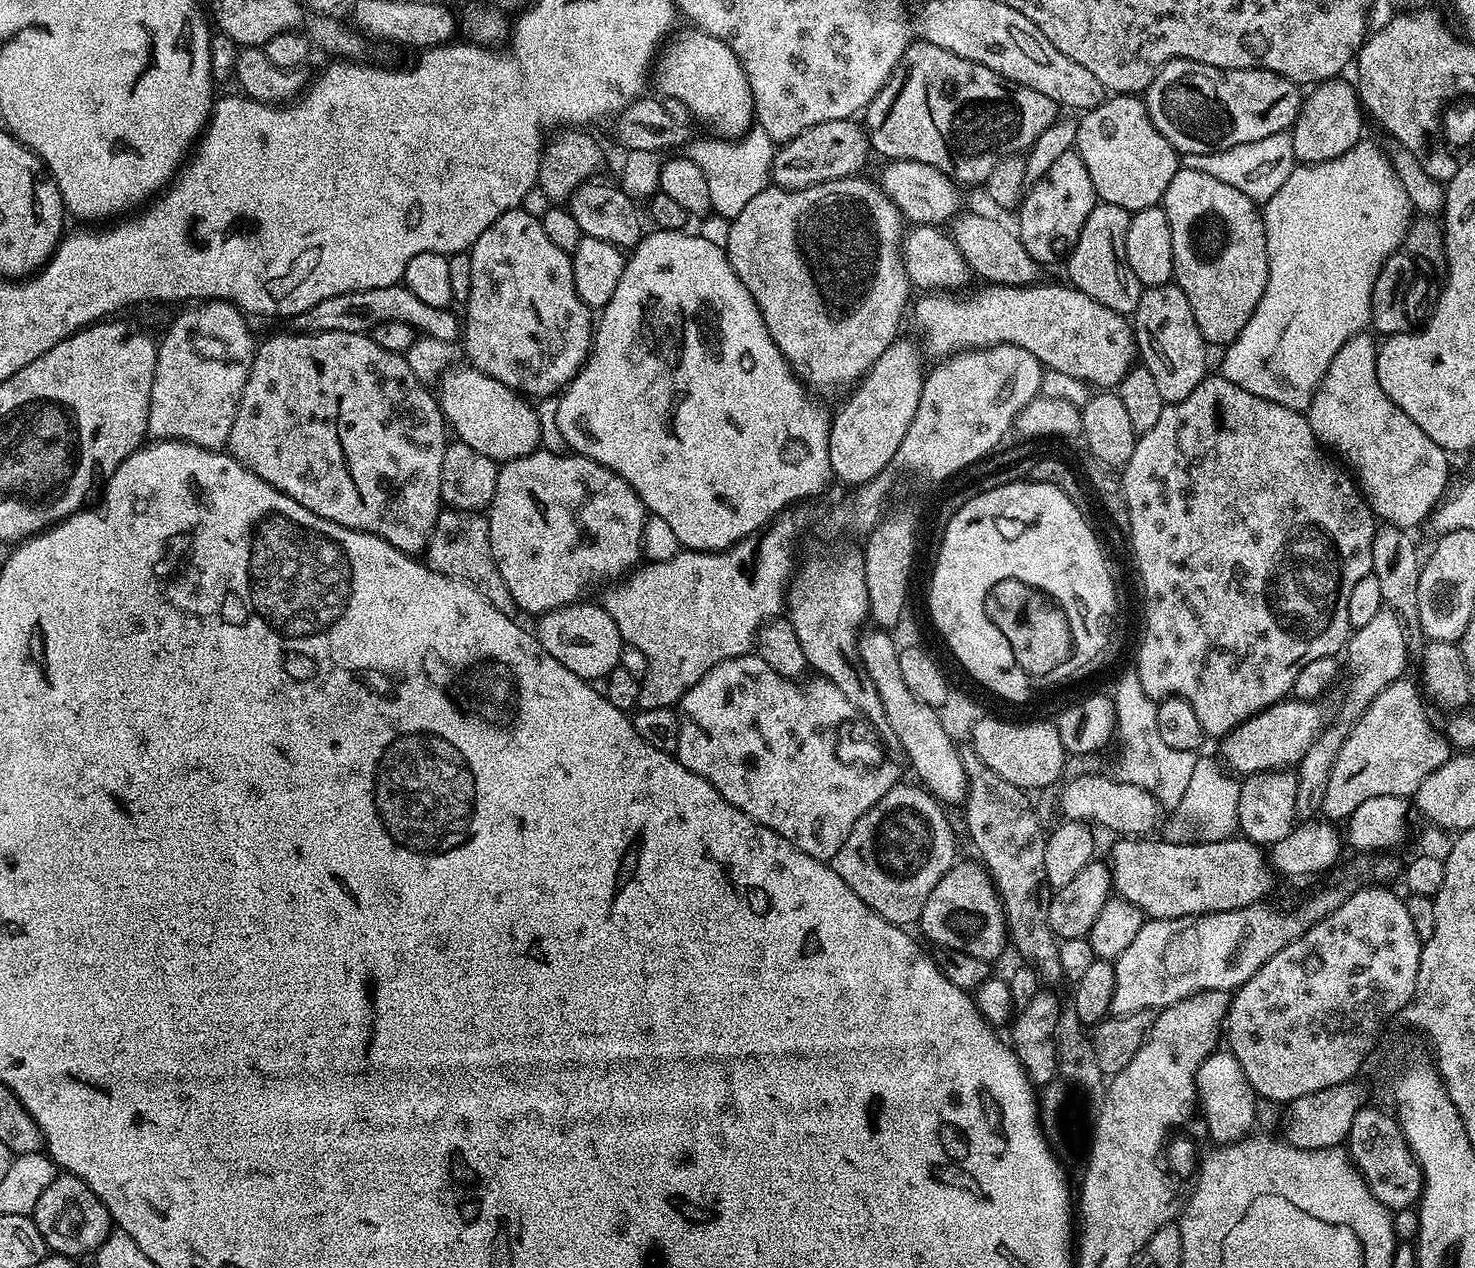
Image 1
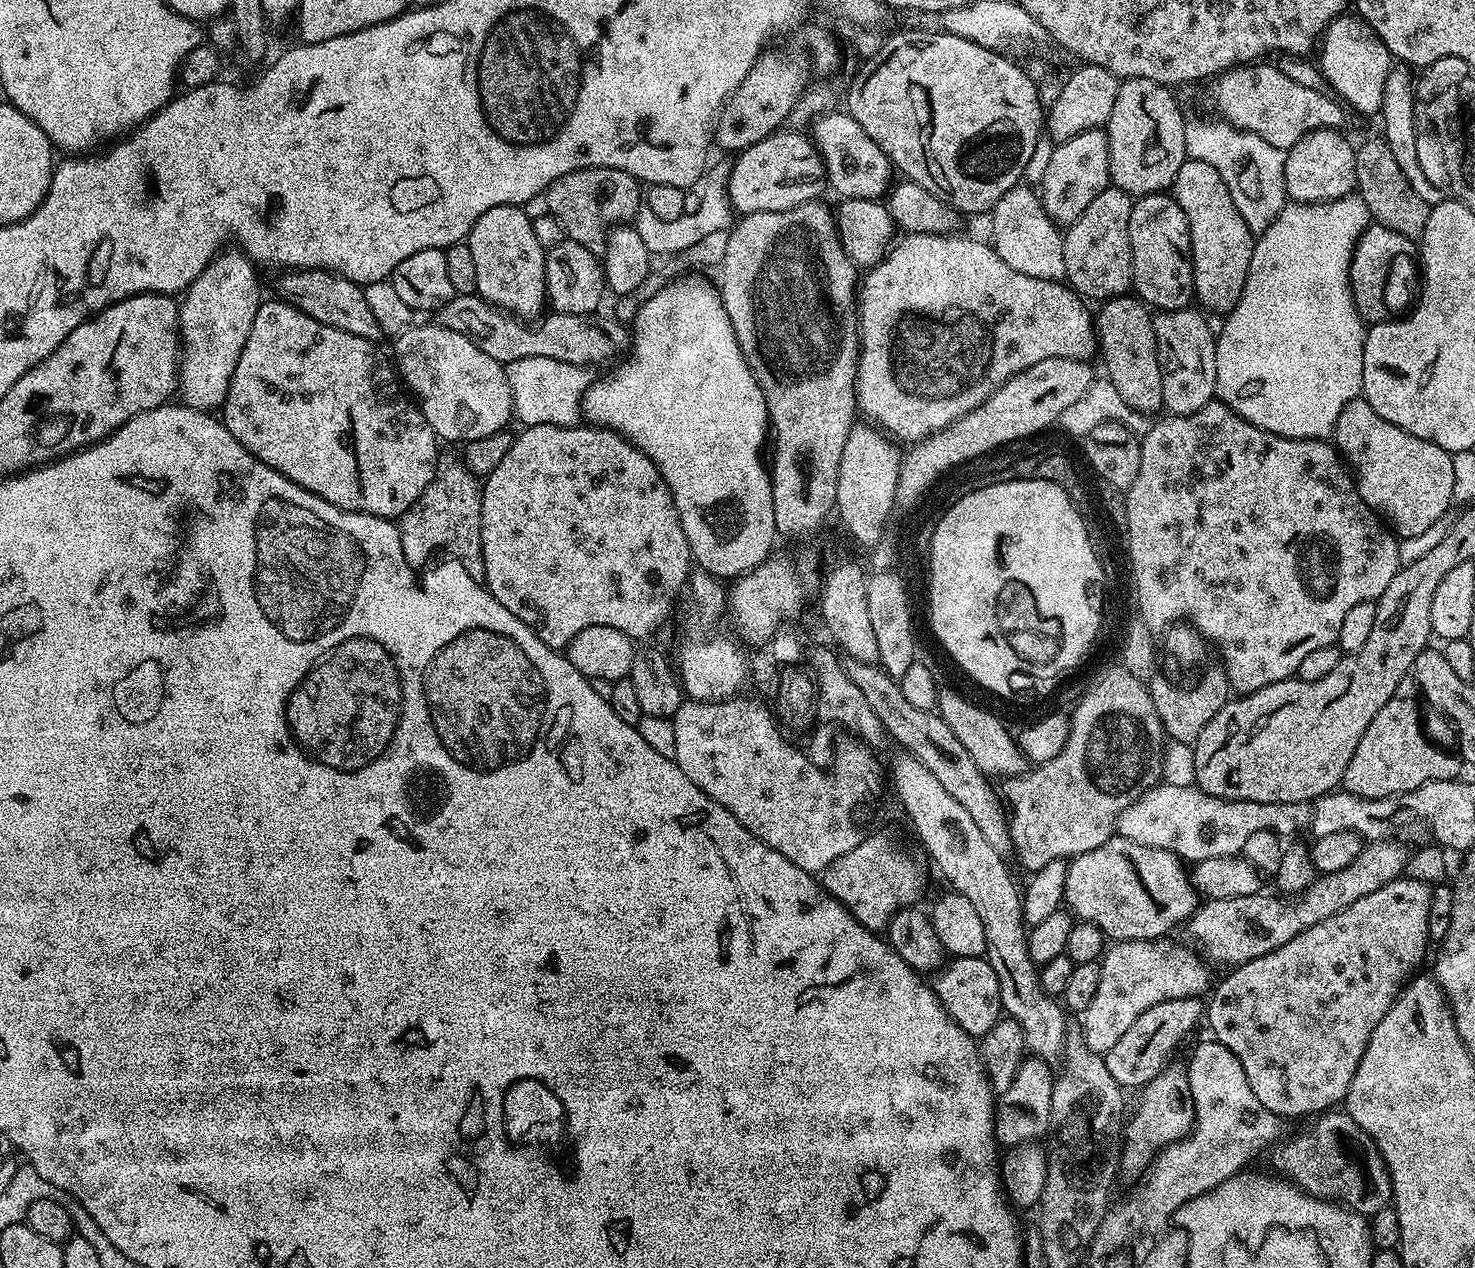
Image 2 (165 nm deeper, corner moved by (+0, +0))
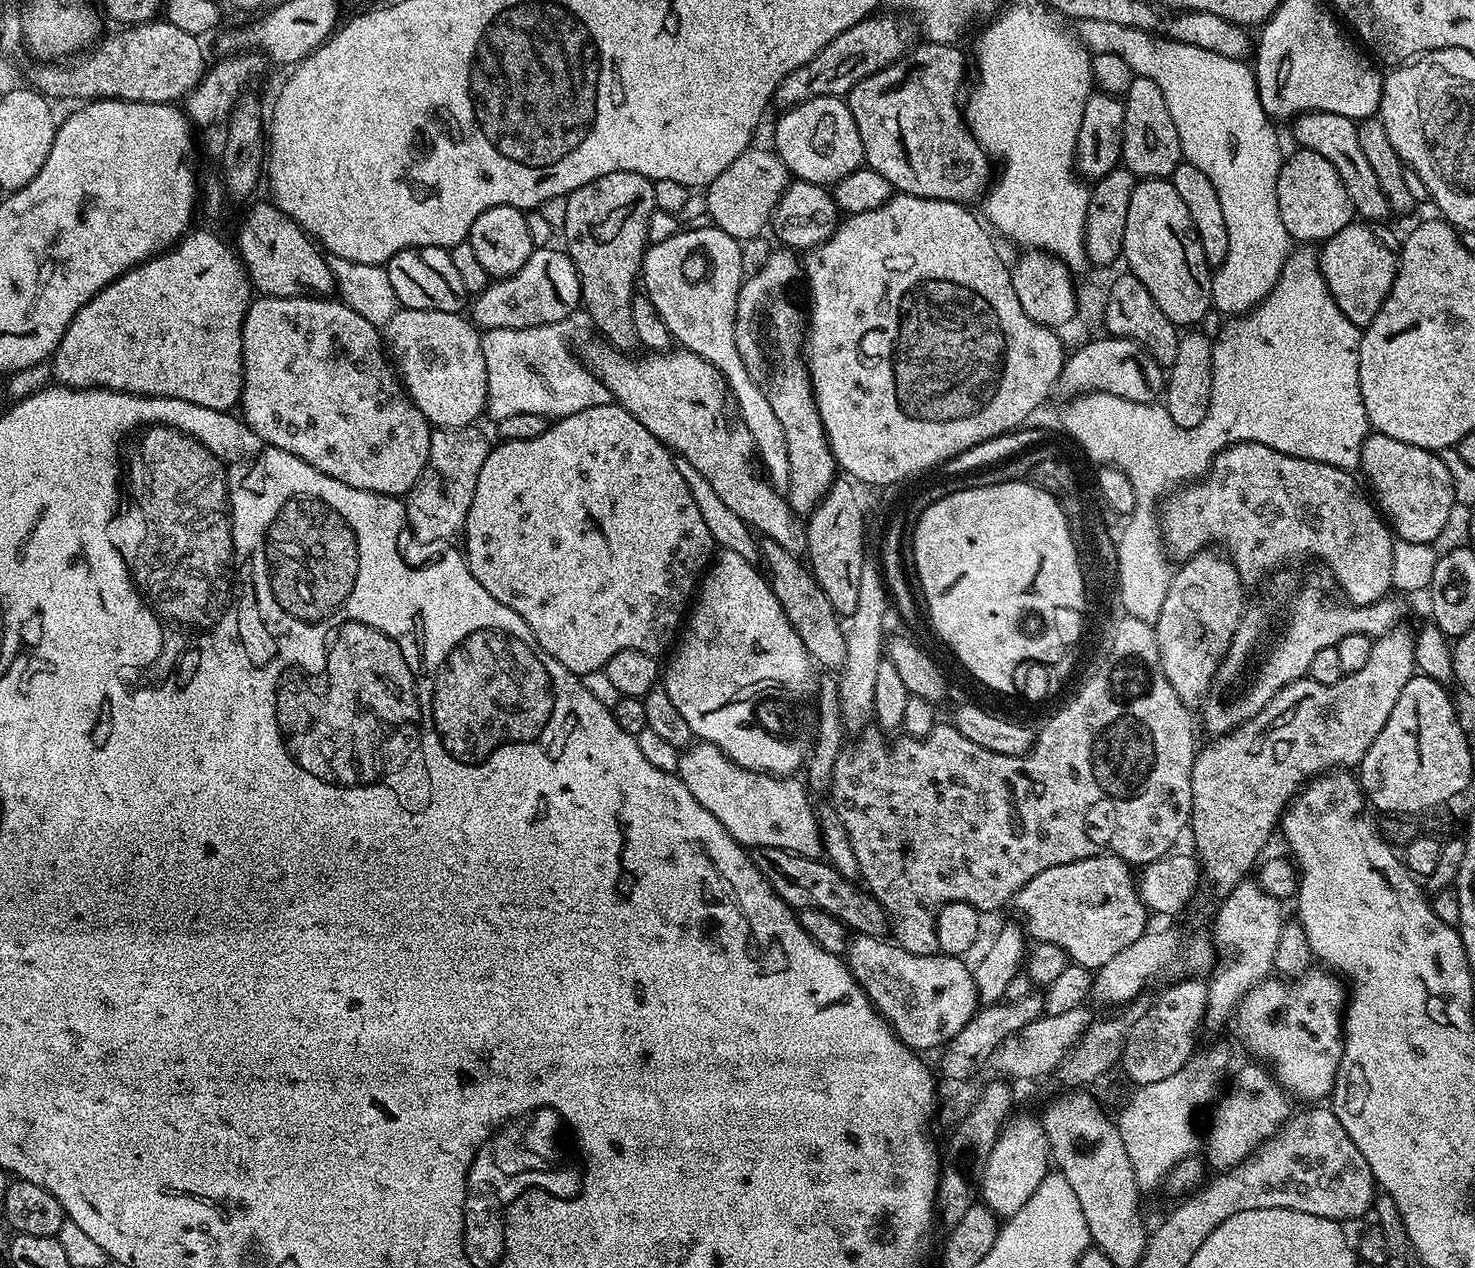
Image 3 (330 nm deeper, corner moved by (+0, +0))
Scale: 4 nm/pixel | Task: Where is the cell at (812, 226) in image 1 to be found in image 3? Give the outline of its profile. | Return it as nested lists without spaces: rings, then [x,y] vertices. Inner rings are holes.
[[[779,250],[780,252],[772,252],[764,260],[764,265],[757,270],[756,273],[749,275],[747,279],[740,285],[740,293],[738,294],[738,302],[736,303],[736,345],[738,346],[738,354],[742,354],[742,363],[746,366],[746,371],[749,372],[750,378],[754,378],[754,382],[758,386],[758,390],[762,390],[762,394],[766,394],[767,400],[770,402],[770,406],[774,409],[774,415],[777,416],[778,422],[782,422],[782,431],[786,434],[786,450],[790,454],[790,478],[788,479],[788,491],[786,493],[786,499],[788,505],[791,506],[793,512],[797,514],[811,514],[815,510],[817,504],[820,503],[821,498],[825,496],[829,488],[832,487],[834,481],[838,476],[838,465],[834,454],[830,450],[828,445],[828,436],[824,432],[822,426],[822,418],[818,414],[816,409],[816,395],[812,392],[812,378],[808,374],[808,365],[805,357],[802,355],[802,344],[796,341],[796,335],[801,335],[802,329],[806,324],[805,313],[800,313],[798,305],[792,301],[792,296],[788,293],[788,287],[795,282],[796,279],[801,279],[802,276],[802,264],[801,261],[796,261],[791,251]]]

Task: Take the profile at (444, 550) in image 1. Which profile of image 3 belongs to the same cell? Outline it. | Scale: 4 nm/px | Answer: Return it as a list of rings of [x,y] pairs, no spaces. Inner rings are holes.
[[[476,426],[436,428],[432,433],[426,466],[404,500],[407,527],[424,544],[452,540],[455,536],[457,539],[464,531],[478,474],[482,474],[482,462],[486,462],[490,451],[490,443],[478,429]]]

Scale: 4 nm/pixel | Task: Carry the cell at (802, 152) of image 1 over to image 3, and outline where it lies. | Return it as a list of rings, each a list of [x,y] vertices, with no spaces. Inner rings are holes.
[[[749,146],[745,152],[738,154],[738,158],[734,158],[734,162],[730,162],[730,166],[726,166],[726,170],[722,170],[722,174],[718,174],[718,178],[714,178],[714,182],[706,188],[708,212],[712,215],[711,223],[741,242],[754,239],[763,228],[769,227],[772,212],[790,183],[790,173],[782,158],[776,155],[775,151],[768,149],[767,152],[764,148],[756,147]]]

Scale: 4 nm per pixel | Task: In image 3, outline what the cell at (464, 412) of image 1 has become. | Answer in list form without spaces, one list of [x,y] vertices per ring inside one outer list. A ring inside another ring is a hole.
[[[401,307],[382,328],[382,340],[391,363],[398,369],[404,391],[429,425],[467,428],[485,415],[486,358],[482,358],[480,332],[471,319],[459,312]]]

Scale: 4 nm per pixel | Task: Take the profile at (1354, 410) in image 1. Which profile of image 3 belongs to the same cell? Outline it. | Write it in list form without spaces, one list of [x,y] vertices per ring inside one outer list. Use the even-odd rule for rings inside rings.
[[[1373,431],[1362,442],[1360,468],[1372,483],[1370,492],[1379,511],[1399,539],[1423,544],[1436,542],[1458,501],[1450,470],[1446,470],[1435,451],[1419,448],[1410,442],[1398,442],[1398,438]]]

